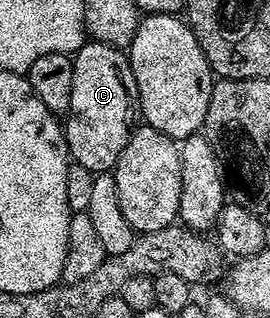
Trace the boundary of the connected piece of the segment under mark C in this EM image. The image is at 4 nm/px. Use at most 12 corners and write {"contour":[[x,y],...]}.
{"contour":[[92,40],[73,55],[73,161],[114,171],[136,129],[130,57]]}

